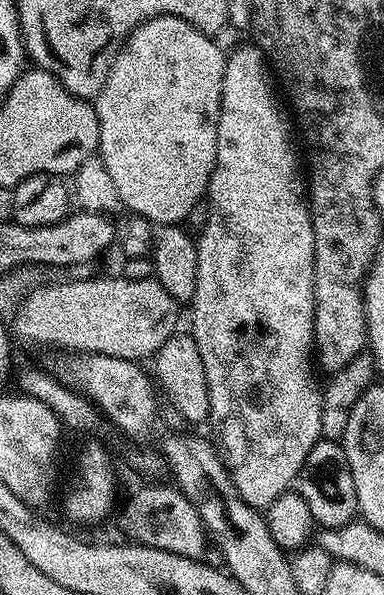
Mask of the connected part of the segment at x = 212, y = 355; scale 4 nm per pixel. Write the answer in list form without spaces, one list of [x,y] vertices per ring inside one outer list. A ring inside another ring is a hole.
[[[256,43],[241,45],[234,53],[225,58],[223,71],[223,91],[221,92],[221,110],[217,120],[217,162],[209,180],[207,198],[210,213],[206,229],[196,238],[197,243],[197,282],[195,295],[191,302],[193,308],[193,329],[191,335],[199,347],[199,355],[203,358],[203,367],[207,375],[207,391],[209,392],[209,421],[213,425],[212,436],[220,452],[221,459],[229,470],[239,495],[252,509],[264,510],[279,495],[290,492],[289,485],[298,480],[301,468],[321,436],[321,395],[322,386],[317,385],[315,370],[315,350],[313,348],[313,332],[315,331],[315,295],[313,294],[313,268],[315,267],[315,231],[313,217],[309,213],[310,200],[307,196],[307,177],[303,172],[303,161],[297,158],[299,145],[293,142],[295,125],[290,114],[281,110],[282,98],[275,88],[275,77],[265,52]]]

